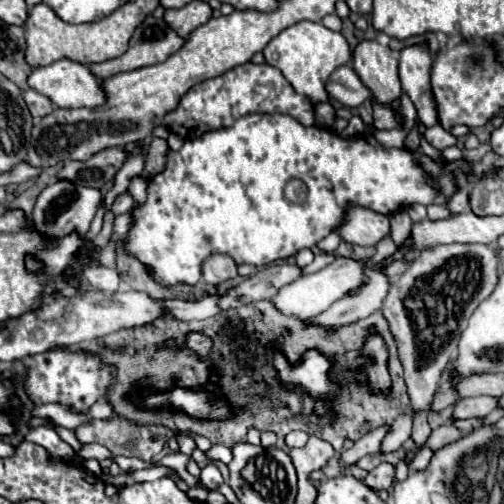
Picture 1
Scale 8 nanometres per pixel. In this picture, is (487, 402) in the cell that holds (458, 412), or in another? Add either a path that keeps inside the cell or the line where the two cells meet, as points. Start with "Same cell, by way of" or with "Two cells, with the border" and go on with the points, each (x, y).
Same cell, by way of (472, 410)

